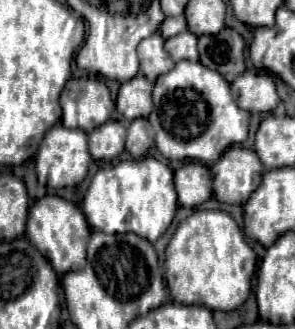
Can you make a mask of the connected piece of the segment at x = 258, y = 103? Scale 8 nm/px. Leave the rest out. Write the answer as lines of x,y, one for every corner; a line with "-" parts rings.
243,72
233,82
233,92
237,92
237,106
247,112
269,112
279,104
275,82
267,74

